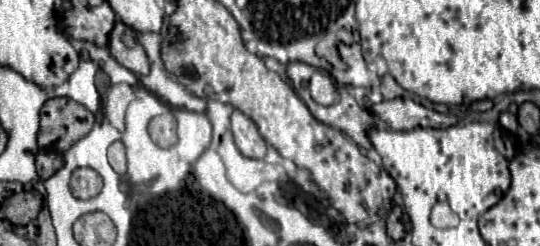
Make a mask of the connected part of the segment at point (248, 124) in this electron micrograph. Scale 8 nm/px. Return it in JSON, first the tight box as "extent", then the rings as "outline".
{"extent":[230,110,266,158],"outline":[[[238,110],[232,112],[230,120],[232,120],[232,134],[234,134],[238,150],[248,158],[264,158],[266,140],[260,136],[256,124]]]}

